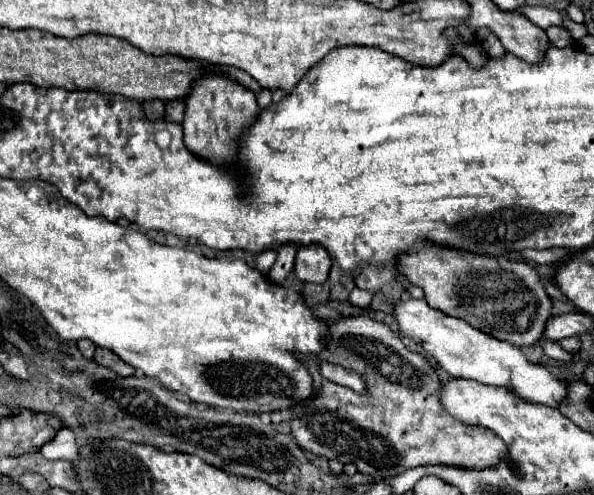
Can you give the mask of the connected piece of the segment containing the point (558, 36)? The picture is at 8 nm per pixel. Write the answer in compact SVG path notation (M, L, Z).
M548 27L546 33L548 33L548 39L550 39L550 43L554 47L560 47L562 49L562 47L568 47L568 45L574 43L572 37L570 37L570 33L564 27Z

